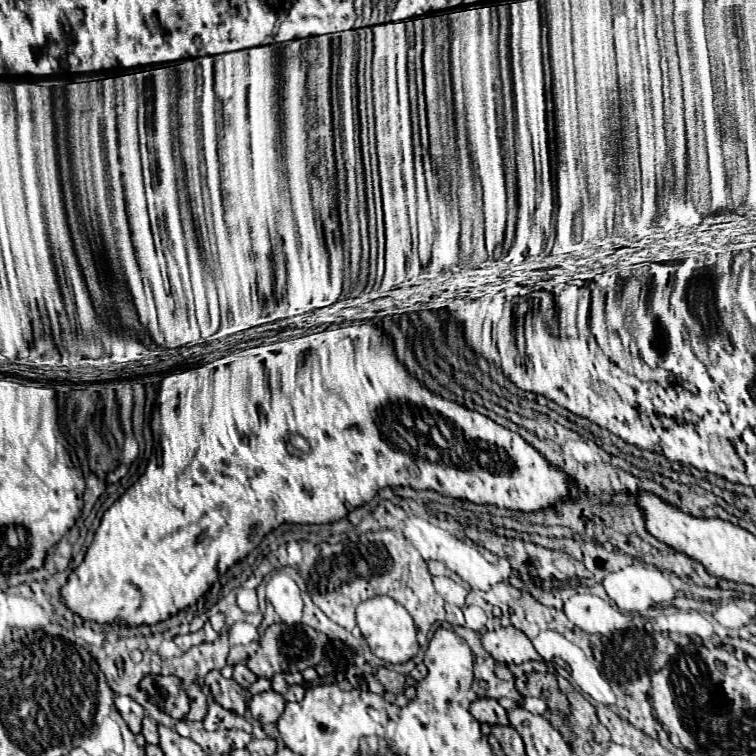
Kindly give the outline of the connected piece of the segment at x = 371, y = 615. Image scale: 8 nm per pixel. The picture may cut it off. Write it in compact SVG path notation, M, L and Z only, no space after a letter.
M375 596L369 598L365 602L361 602L357 606L357 626L363 634L363 638L367 640L367 646L371 648L371 652L391 664L401 664L411 660L417 652L419 652L419 644L417 644L417 628L413 624L411 614L397 604L393 598L389 596Z

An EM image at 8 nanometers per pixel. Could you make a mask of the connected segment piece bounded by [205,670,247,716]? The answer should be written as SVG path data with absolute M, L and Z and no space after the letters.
M213 670L205 676L205 684L209 686L217 704L221 704L223 708L227 708L239 716L245 714L247 702L243 698L243 688L235 680L223 678L221 672Z

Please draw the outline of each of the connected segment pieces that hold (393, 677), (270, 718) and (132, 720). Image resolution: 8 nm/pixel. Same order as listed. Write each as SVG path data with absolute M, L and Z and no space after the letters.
M379 668L377 670L377 678L385 686L387 692L403 694L403 690L405 690L405 676L403 674L397 674L397 672L387 670L387 668Z
M275 690L253 696L253 700L249 704L251 716L255 720L259 720L261 724L275 724L279 720L279 716L283 714L283 708L285 708L285 698L281 694L277 694Z
M115 696L115 706L121 712L123 720L127 722L129 730L133 734L139 734L141 732L141 720L145 716L143 708L133 698L129 698L129 696Z

